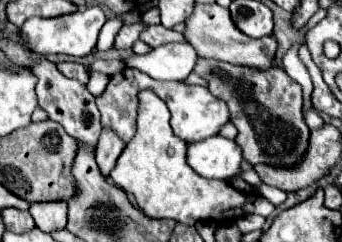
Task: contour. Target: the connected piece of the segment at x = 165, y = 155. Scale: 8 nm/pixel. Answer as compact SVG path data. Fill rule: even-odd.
M144 90L140 94L138 132L120 154L110 178L124 192L132 194L136 204L146 210L148 216L172 218L186 226L194 226L200 220L234 224L242 214L270 216L274 212L274 204L260 194L244 194L226 180L206 180L196 174L186 162L186 150L188 144L182 142L170 128L168 106L154 92Z

